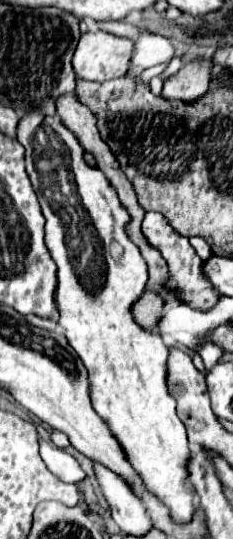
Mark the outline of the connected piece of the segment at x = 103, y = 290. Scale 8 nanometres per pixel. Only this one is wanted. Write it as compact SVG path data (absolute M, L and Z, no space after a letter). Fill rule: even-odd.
M40 113L22 117L18 123L18 141L26 149L26 171L46 217L46 247L58 265L58 323L64 327L68 343L88 369L92 407L118 439L128 463L134 467L144 487L168 507L172 521L190 523L198 499L188 485L188 461L192 453L188 449L186 429L178 419L174 399L166 389L168 347L158 335L142 329L130 317L130 305L142 295L148 273L138 247L126 237L124 225L128 213L122 209L118 195L106 181L104 173L86 165L82 159L84 149L58 117L42 117Z

